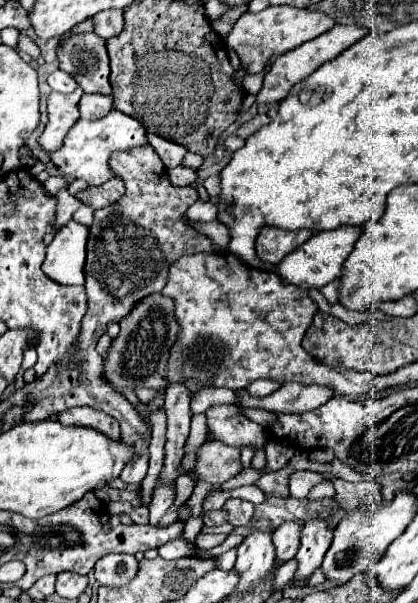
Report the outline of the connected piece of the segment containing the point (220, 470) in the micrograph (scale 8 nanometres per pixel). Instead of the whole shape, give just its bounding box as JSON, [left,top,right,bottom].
[192,439,242,485]

